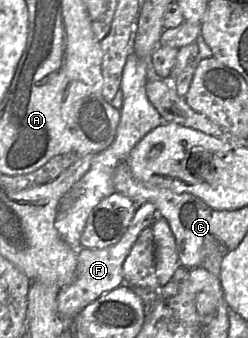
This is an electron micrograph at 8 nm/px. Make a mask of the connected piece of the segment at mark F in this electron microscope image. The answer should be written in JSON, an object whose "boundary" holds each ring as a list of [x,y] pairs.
{"boundary":[[[151,202],[137,205],[134,216],[121,239],[114,245],[103,249],[80,248],[74,280],[60,288],[57,297],[58,313],[65,319],[74,319],[87,305],[100,296],[124,284],[123,263],[138,236],[159,216],[156,206]]]}

